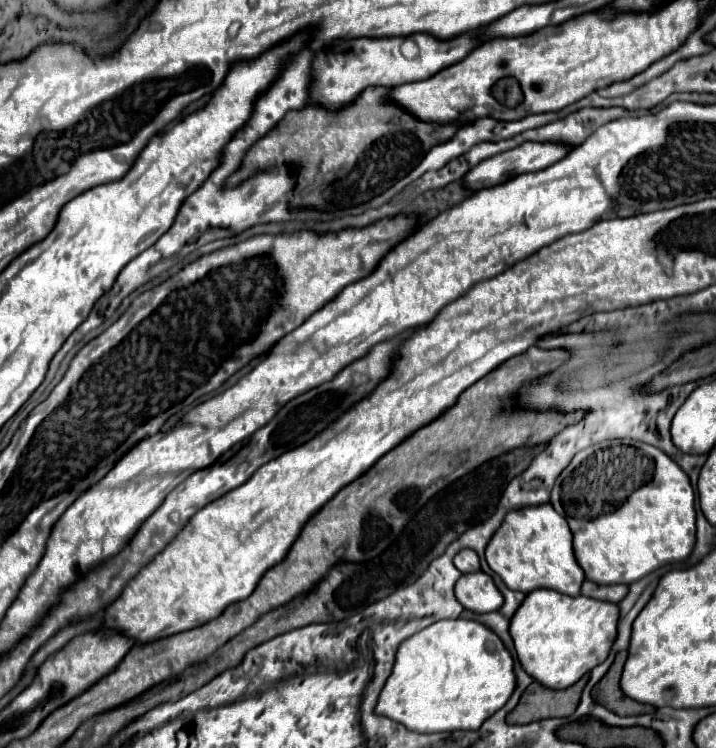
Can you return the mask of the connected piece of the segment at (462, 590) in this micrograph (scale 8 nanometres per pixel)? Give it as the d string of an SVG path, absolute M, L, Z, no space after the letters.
M485 572L461 574L455 582L455 596L459 604L471 612L495 612L503 604L503 596Z

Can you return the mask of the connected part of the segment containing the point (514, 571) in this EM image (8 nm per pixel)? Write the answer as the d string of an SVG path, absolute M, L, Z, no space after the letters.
M551 504L523 506L509 510L501 526L491 536L485 558L489 568L501 576L507 588L529 594L537 588L551 588L561 594L577 596L585 580L581 566L573 556L571 530L561 514L553 510Z

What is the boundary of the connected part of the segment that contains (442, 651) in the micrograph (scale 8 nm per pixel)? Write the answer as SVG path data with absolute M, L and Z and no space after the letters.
M455 618L433 622L411 638L403 640L395 654L395 666L391 676L387 678L375 706L375 714L387 716L409 730L417 732L451 732L451 730L479 730L479 726L495 714L513 694L515 674L513 674L513 658L509 650L503 646L499 636L491 632L487 626Z

